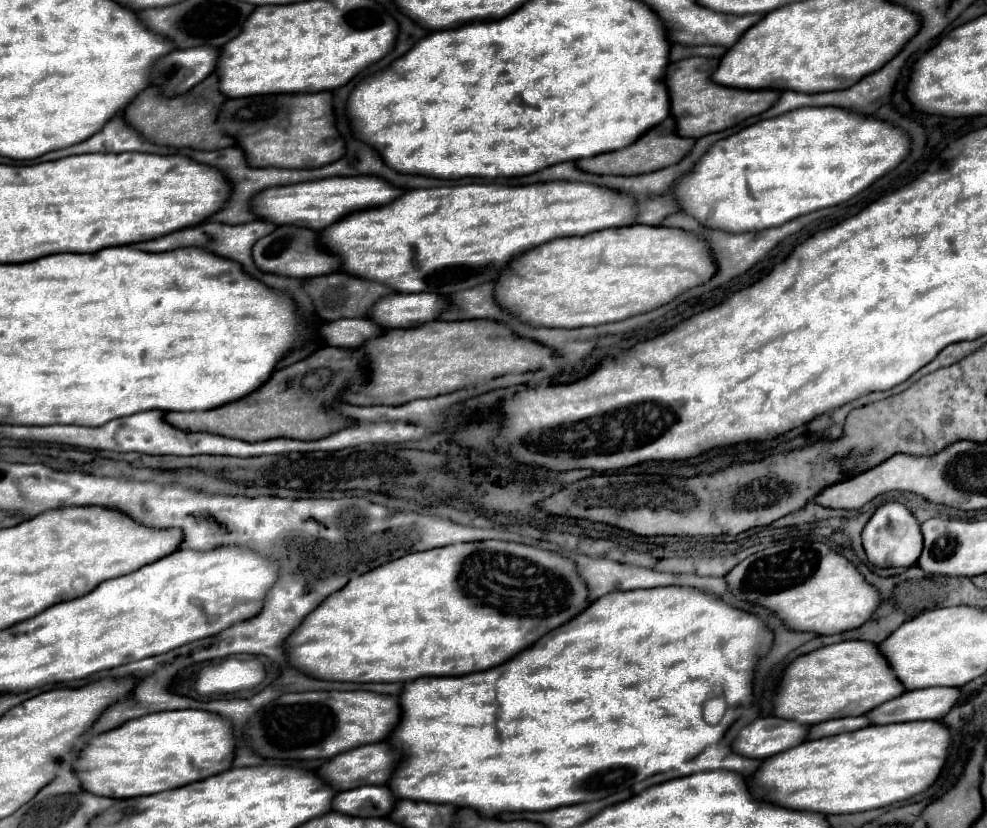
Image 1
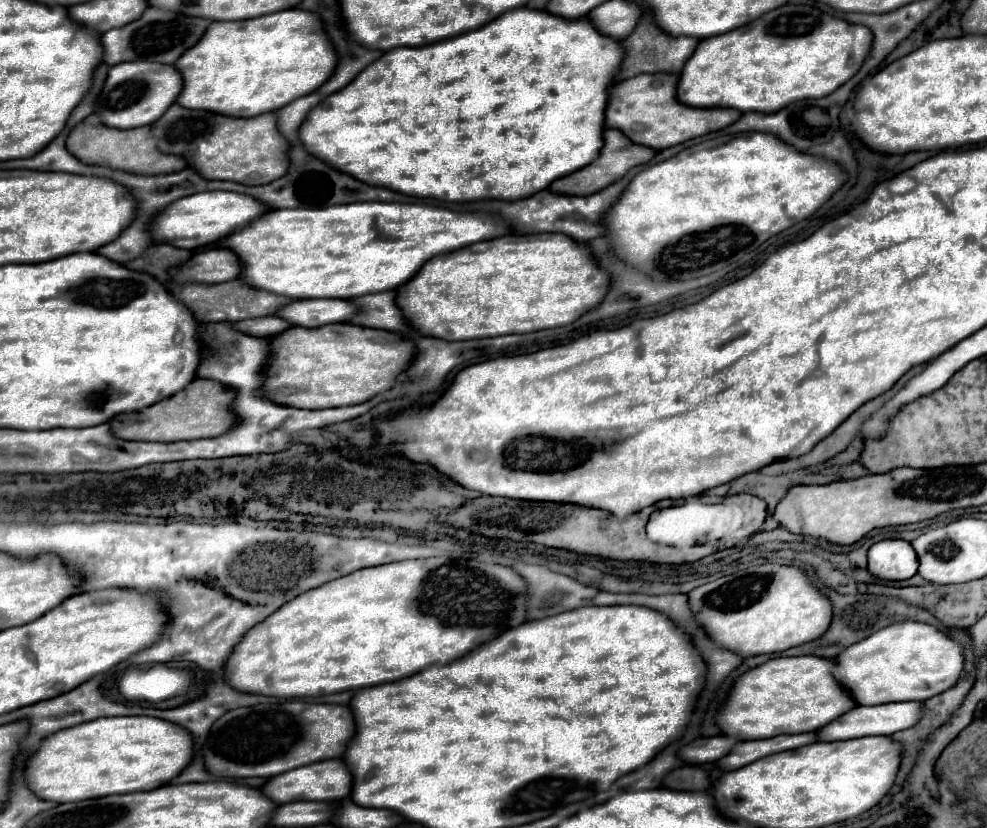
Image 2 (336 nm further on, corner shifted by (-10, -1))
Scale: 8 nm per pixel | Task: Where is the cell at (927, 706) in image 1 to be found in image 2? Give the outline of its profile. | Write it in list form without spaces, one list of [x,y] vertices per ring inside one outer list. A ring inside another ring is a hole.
[[[886,703],[886,705],[874,705],[874,707],[854,707],[852,711],[840,715],[840,719],[834,719],[828,723],[828,727],[822,727],[816,731],[818,741],[846,741],[846,739],[858,739],[868,735],[892,735],[896,731],[908,729],[918,723],[922,713],[920,703]]]

